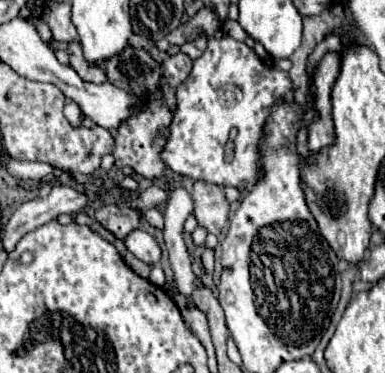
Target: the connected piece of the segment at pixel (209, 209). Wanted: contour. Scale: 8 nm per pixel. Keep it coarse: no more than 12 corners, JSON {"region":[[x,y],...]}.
{"region":[[195,181],[195,217],[209,233],[221,233],[229,217],[223,189]]}

